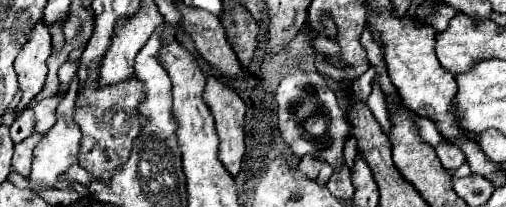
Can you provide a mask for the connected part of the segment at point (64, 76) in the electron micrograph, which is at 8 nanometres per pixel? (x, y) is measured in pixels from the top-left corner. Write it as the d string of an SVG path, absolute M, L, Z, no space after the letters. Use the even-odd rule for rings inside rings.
M65 62L58 71L59 82L68 90L71 79L76 74L77 67L73 62Z

